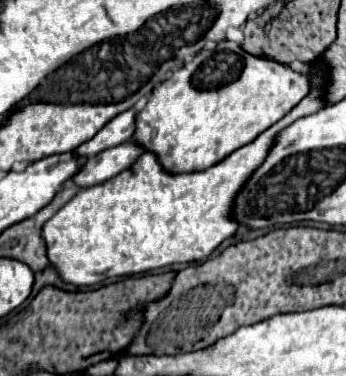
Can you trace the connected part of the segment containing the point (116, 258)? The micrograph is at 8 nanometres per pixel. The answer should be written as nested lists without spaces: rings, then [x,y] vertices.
[[[319,60],[311,68],[311,92],[273,128],[259,134],[251,144],[241,146],[225,160],[201,172],[167,172],[157,154],[145,152],[137,162],[115,178],[83,188],[43,226],[47,256],[65,282],[91,286],[105,278],[145,274],[179,262],[203,262],[239,228],[233,218],[233,198],[245,186],[245,178],[261,166],[273,148],[273,138],[301,116],[325,108],[329,66]]]

